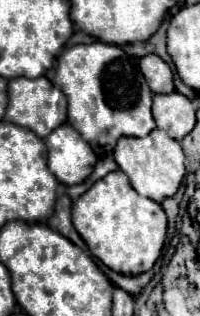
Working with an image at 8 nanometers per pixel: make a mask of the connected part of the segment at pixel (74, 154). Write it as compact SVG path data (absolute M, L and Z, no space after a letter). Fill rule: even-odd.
M69 123L45 137L45 145L49 151L49 171L61 183L77 185L91 175L97 157L89 143L85 143Z

